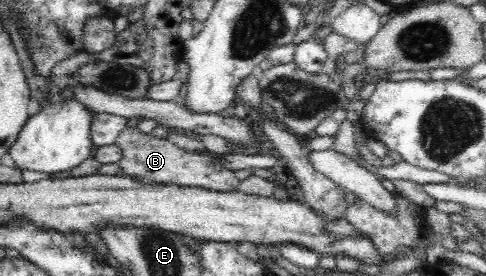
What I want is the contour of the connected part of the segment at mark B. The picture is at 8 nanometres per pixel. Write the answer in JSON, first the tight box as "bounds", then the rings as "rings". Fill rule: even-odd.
{"bounds":[116,127,240,192],"rings":[[[126,127],[116,138],[123,155],[118,163],[122,175],[138,181],[158,184],[177,184],[180,187],[200,187],[216,192],[240,192],[240,183],[234,170],[222,167],[220,157],[212,152],[187,151],[168,139],[144,134],[135,127]]]}

